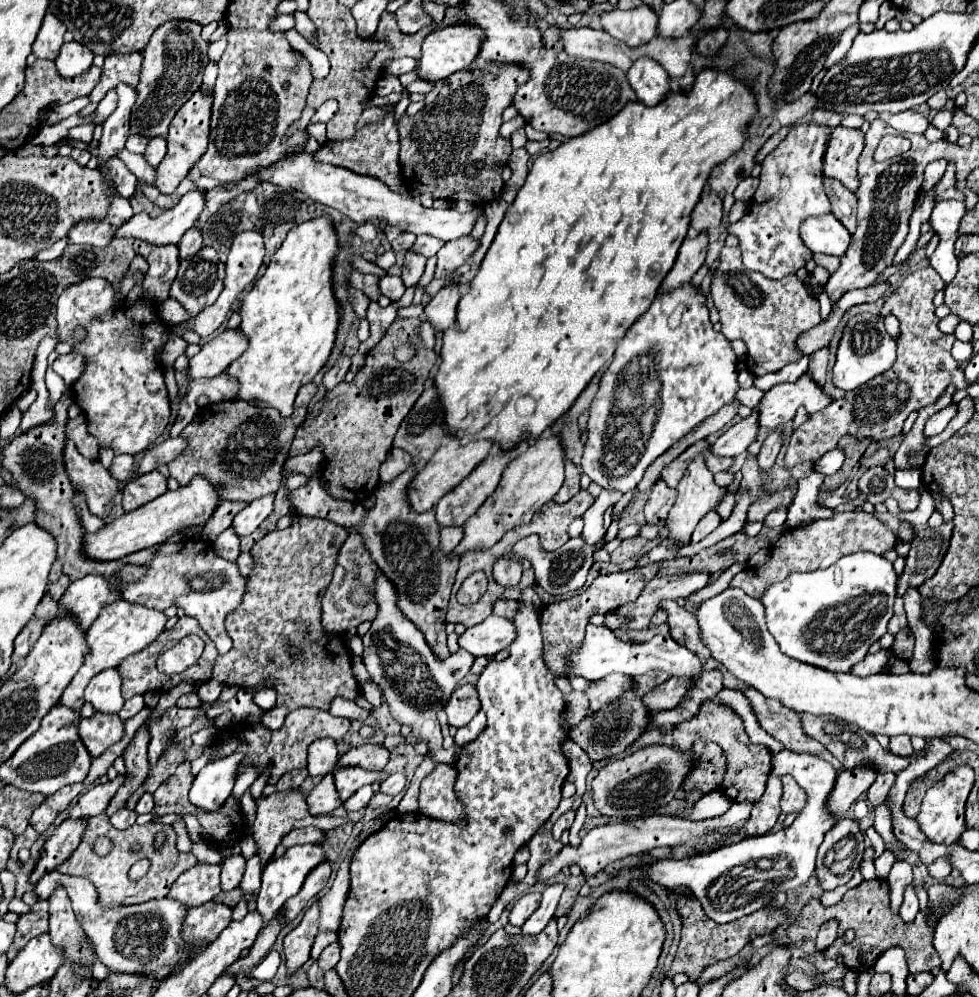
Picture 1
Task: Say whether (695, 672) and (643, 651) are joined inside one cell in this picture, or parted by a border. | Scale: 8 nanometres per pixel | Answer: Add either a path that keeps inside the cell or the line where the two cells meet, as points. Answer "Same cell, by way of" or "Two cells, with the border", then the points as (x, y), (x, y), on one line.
Same cell, by way of (662, 654)

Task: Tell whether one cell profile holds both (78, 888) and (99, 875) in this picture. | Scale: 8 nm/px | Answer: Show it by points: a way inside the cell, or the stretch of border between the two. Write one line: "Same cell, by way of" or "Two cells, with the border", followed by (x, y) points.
Two cells, with the border (57, 871), (90, 880), (95, 885), (99, 900), (104, 906), (142, 904), (147, 902), (147, 900), (166, 897)

